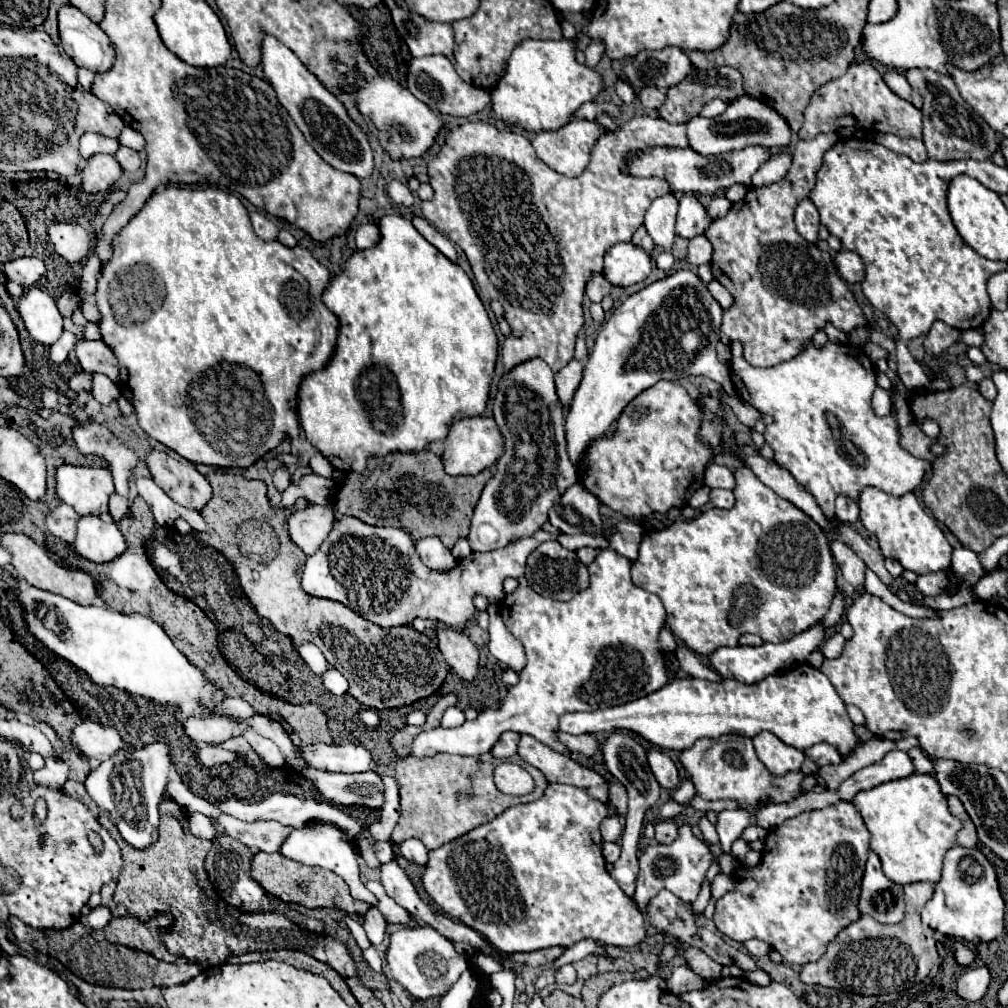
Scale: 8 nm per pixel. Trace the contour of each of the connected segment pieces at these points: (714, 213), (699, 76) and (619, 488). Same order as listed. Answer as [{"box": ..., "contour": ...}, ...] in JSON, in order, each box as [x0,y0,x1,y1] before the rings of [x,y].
[{"box":[707,195,731,219],"contour":[[[717,195],[707,207],[707,215],[709,215],[709,219],[721,219],[727,215],[729,207],[731,207],[731,203],[725,199],[725,195]]]},{"box":[659,67,743,123],"contour":[[[713,67],[713,69],[695,69],[691,75],[687,75],[679,85],[671,87],[667,91],[667,101],[659,109],[659,115],[667,119],[669,123],[685,123],[691,117],[699,115],[705,103],[713,99],[723,99],[725,103],[731,103],[737,97],[743,97],[743,77],[737,69],[733,67]]]},{"box":[583,381,713,519],"contour":[[[659,381],[649,387],[623,409],[617,419],[617,431],[611,439],[601,439],[601,443],[591,443],[587,447],[583,467],[589,471],[587,475],[595,479],[595,485],[589,491],[599,499],[599,503],[629,519],[651,517],[653,513],[665,515],[671,507],[685,507],[691,493],[703,485],[703,473],[713,461],[713,449],[699,439],[701,421],[703,413],[699,411],[699,405],[679,383]]]}]

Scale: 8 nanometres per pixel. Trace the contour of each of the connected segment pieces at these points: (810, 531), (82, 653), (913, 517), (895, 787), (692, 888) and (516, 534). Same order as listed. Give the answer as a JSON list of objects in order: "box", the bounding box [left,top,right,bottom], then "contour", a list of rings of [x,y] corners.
[{"box":[631,467,837,657],"contour":[[[741,467],[735,471],[735,479],[737,479],[737,487],[735,487],[735,507],[733,509],[709,509],[709,511],[701,511],[695,519],[689,521],[675,521],[671,527],[663,529],[663,531],[655,531],[655,529],[647,529],[645,537],[641,541],[641,549],[639,549],[639,557],[635,561],[635,565],[631,567],[631,577],[633,583],[649,593],[655,593],[667,613],[667,627],[673,631],[673,635],[683,641],[691,651],[707,657],[711,655],[711,651],[719,649],[719,647],[735,647],[737,639],[745,633],[753,633],[759,635],[765,643],[783,643],[787,639],[791,639],[791,635],[797,635],[805,629],[809,629],[811,625],[819,623],[825,613],[829,611],[829,605],[835,597],[837,591],[837,581],[835,581],[835,569],[831,563],[831,549],[829,549],[829,539],[825,535],[825,531],[803,511],[799,511],[799,507],[795,507],[793,503],[787,503],[787,499],[781,499],[775,491],[771,491],[767,485],[763,485],[757,475],[749,469],[749,467]]]},{"box":[19,581,229,719],"contour":[[[21,581],[21,585],[19,585],[19,601],[23,603],[25,619],[27,619],[31,633],[47,649],[51,649],[59,657],[67,659],[69,663],[73,663],[77,669],[85,671],[91,677],[91,681],[95,681],[97,685],[117,687],[121,691],[127,691],[129,695],[139,695],[139,697],[153,701],[153,703],[171,705],[171,707],[179,709],[179,713],[183,713],[185,717],[197,717],[197,719],[213,717],[213,715],[229,717],[229,715],[217,711],[219,703],[225,699],[225,693],[219,687],[215,687],[193,663],[189,663],[189,659],[173,645],[169,635],[149,617],[125,615],[125,613],[107,609],[107,607],[97,607],[97,605],[83,607],[83,605],[79,605],[71,599],[65,599],[61,595],[31,587],[25,581]]]},{"box":[859,487,951,575],"contour":[[[867,487],[861,493],[859,509],[861,509],[859,519],[861,519],[863,527],[873,537],[877,537],[883,557],[897,559],[905,569],[909,569],[917,575],[929,575],[929,573],[937,573],[941,569],[951,567],[949,541],[945,539],[937,521],[923,511],[923,507],[919,505],[919,501],[913,493],[907,493],[903,497],[893,497],[875,487]]]},{"box":[853,773,963,883],"contour":[[[913,773],[905,779],[883,783],[869,791],[857,793],[853,805],[861,813],[871,833],[871,849],[879,855],[883,873],[893,883],[937,883],[941,879],[943,857],[951,847],[957,845],[955,835],[961,831],[963,823],[951,815],[947,797],[943,795],[935,777]]]},{"box":[633,825,738,913],"contour":[[[683,825],[679,827],[679,837],[671,843],[671,845],[651,845],[645,849],[645,853],[639,857],[639,877],[637,877],[637,891],[633,901],[637,903],[637,907],[641,909],[641,913],[645,913],[647,901],[651,897],[655,897],[661,889],[669,889],[673,895],[677,895],[681,901],[693,903],[697,899],[697,893],[701,889],[701,883],[705,879],[705,873],[709,869],[711,863],[717,862],[722,873],[732,876],[738,861],[731,855],[723,852],[720,857],[715,858],[707,845],[703,845],[693,833],[691,827]]]},{"box":[467,359,577,553],"contour":[[[543,359],[525,361],[503,375],[493,413],[505,437],[505,453],[497,461],[497,471],[487,481],[471,519],[467,539],[477,553],[503,549],[507,543],[539,531],[563,491],[577,483],[577,469],[567,455],[563,407],[555,393],[553,371]]]}]

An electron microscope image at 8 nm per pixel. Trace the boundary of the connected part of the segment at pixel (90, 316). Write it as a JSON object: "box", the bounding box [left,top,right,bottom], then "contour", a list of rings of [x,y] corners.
{"box":[81,299,101,323],"contour":[[[91,299],[83,301],[83,307],[81,307],[81,311],[83,311],[83,315],[85,315],[85,319],[87,319],[87,321],[91,321],[91,323],[99,323],[99,319],[101,319],[101,313],[99,313],[97,305],[95,305]]]}

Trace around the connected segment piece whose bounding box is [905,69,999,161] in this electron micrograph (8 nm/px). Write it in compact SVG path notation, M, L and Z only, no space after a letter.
M909 69L905 71L911 87L923 97L923 143L929 159L935 161L957 161L957 159L991 159L999 149L997 133L975 115L973 109L959 95L951 77L935 73L931 69Z

